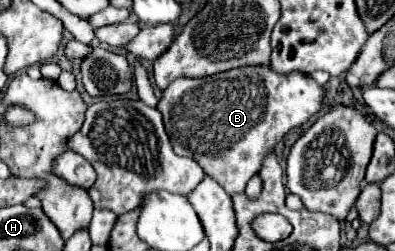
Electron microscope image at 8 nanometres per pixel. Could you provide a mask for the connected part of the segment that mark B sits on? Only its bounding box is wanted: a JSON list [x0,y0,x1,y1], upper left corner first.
[158,67,326,195]

